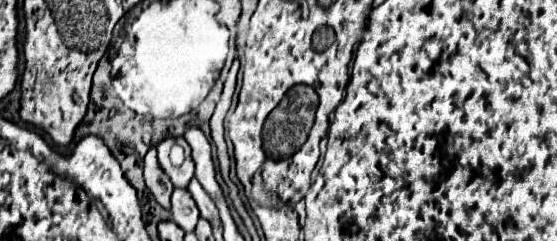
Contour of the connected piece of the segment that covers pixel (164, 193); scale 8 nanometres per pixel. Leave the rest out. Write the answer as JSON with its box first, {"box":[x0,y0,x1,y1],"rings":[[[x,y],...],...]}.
{"box":[145,147,173,209],"rings":[[[151,147],[145,155],[145,185],[147,189],[153,193],[153,197],[157,199],[157,203],[163,209],[171,207],[171,193],[173,193],[173,183],[169,181],[169,177],[161,171],[159,163],[157,163],[157,153]]]}

